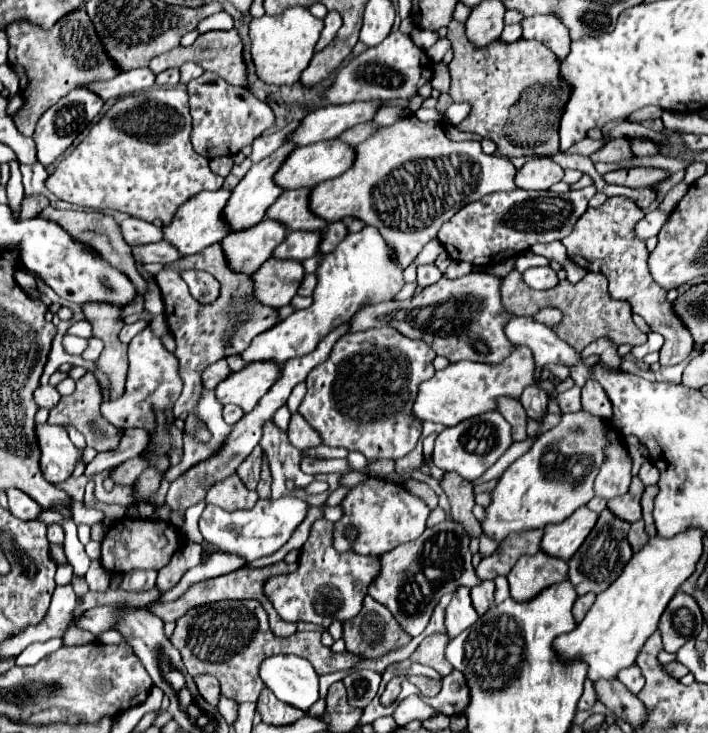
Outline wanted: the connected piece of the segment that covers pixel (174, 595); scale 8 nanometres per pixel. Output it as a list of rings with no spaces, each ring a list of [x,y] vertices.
[[[220,551],[218,553],[212,553],[210,559],[206,563],[200,563],[196,565],[194,569],[190,569],[178,585],[174,585],[170,589],[170,593],[164,593],[156,603],[170,603],[174,599],[178,599],[182,593],[188,591],[190,585],[194,583],[200,583],[200,581],[206,581],[206,579],[214,579],[214,577],[220,577],[220,575],[226,575],[230,571],[236,571],[244,565],[246,561],[244,559],[234,559],[234,555],[222,555]]]

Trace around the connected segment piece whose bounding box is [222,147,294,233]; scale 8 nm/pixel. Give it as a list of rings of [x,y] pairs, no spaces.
[[[280,147],[280,149],[276,149],[272,155],[268,155],[266,159],[262,159],[260,163],[252,165],[252,169],[246,173],[246,177],[232,189],[232,195],[230,195],[230,199],[226,201],[226,207],[224,207],[224,211],[222,211],[224,223],[226,223],[226,227],[230,229],[230,233],[244,231],[244,229],[254,227],[256,223],[262,221],[262,215],[266,213],[266,207],[270,207],[270,203],[274,203],[274,199],[282,193],[282,189],[274,185],[272,175],[278,171],[278,167],[282,165],[282,161],[288,157],[288,153],[290,153],[292,149],[294,149],[294,147]]]

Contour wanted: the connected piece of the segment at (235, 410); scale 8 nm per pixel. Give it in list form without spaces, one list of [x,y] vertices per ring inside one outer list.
[[[226,405],[224,407],[224,421],[228,425],[236,425],[242,417],[244,417],[244,411],[240,407],[234,407],[234,405]]]

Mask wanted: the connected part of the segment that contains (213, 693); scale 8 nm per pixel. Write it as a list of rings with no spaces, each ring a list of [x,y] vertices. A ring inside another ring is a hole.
[[[202,675],[202,677],[196,679],[196,685],[198,685],[200,695],[212,707],[218,707],[218,699],[220,699],[220,683],[218,683],[218,679],[214,679],[212,675]]]

